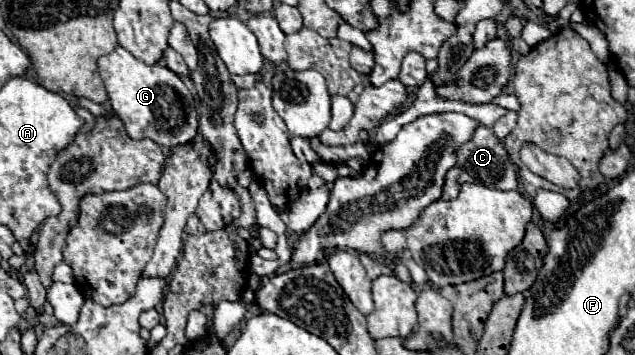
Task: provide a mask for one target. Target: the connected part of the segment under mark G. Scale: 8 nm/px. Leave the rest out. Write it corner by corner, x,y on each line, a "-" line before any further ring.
115,47
113,53
103,55
97,65
111,109
123,121
131,139
151,139
159,147
173,149
189,143
197,135
195,101
185,83
171,69
161,65
145,65
123,47

